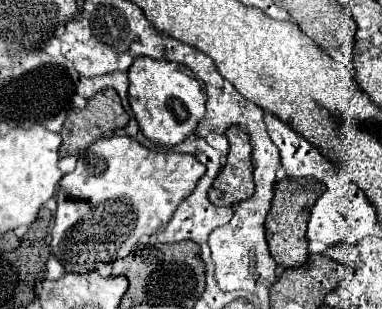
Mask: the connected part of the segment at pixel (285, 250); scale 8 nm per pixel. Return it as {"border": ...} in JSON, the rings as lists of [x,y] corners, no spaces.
{"border":[[[282,179],[276,183],[272,209],[266,217],[266,239],[270,247],[272,259],[282,267],[300,267],[308,261],[308,241],[306,241],[306,225],[310,217],[310,209],[318,199],[318,187],[310,179]]]}

